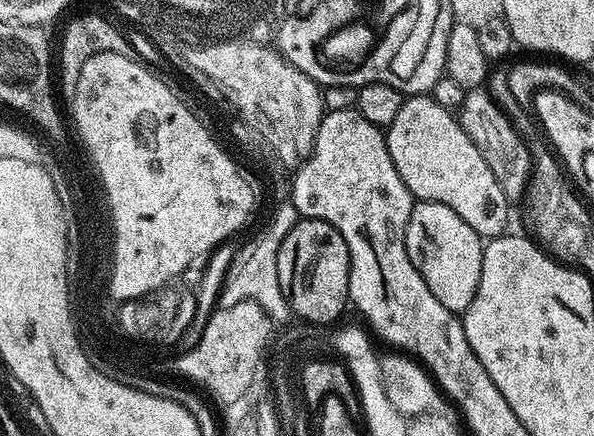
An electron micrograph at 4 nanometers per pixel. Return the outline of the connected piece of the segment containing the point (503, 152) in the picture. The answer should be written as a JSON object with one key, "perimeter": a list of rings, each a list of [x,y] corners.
{"perimeter":[[[486,87],[465,90],[461,96],[462,106],[456,109],[456,116],[462,130],[466,132],[468,139],[472,139],[480,155],[484,155],[488,167],[492,167],[492,175],[496,175],[496,183],[500,183],[506,200],[511,203],[521,202],[526,196],[532,166],[528,145],[513,129],[505,111],[493,101]]]}

